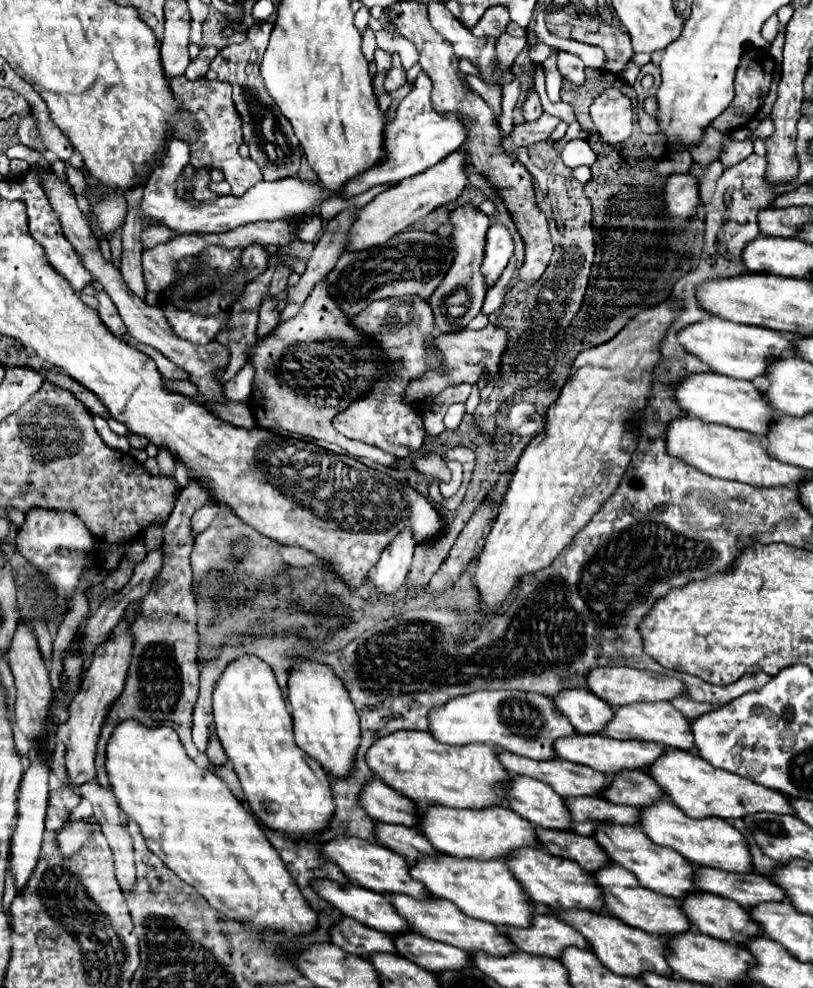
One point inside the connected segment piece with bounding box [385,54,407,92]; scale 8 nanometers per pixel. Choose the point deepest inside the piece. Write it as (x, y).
(395, 78)

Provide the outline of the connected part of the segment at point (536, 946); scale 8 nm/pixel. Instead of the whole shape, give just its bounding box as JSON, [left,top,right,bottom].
[505,914,589,958]

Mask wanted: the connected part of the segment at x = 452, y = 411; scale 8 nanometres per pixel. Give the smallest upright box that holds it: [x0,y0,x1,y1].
[445,404,465,430]

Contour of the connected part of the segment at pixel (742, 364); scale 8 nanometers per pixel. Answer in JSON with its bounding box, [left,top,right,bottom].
[677,318,793,380]

